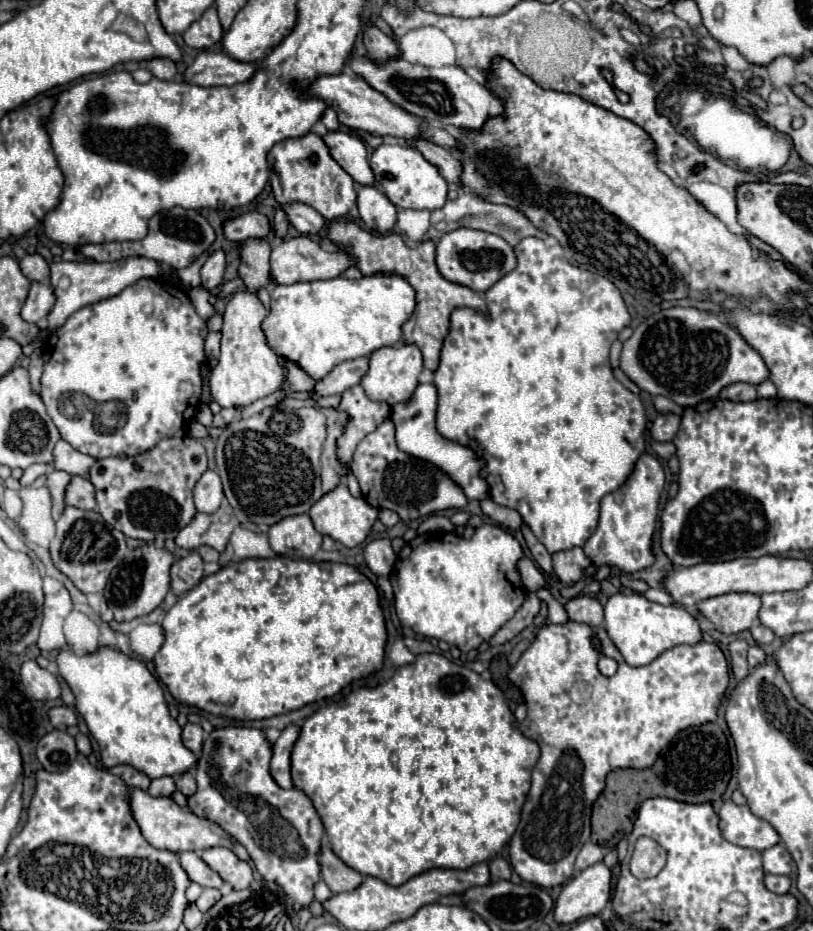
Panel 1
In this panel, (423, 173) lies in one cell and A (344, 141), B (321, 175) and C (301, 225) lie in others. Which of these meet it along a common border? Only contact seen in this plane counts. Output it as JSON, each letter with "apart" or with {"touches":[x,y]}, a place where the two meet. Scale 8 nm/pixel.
{"A":{"touches":[371,169]},"B":"apart","C":"apart"}

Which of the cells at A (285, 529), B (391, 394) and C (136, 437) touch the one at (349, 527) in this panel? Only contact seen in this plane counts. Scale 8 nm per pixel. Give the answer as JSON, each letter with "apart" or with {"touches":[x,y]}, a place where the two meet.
{"A":{"touches":[313,524]},"B":"apart","C":"apart"}

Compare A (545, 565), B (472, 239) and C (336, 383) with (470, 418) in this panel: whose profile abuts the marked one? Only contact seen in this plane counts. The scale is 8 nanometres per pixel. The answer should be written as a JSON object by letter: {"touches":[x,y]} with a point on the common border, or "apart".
{"A":{"touches":[537,538]},"B":{"touches":[506,273]},"C":"apart"}

